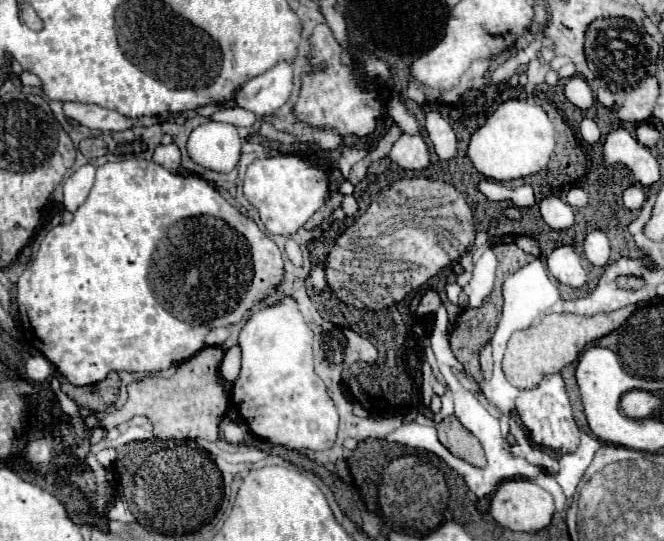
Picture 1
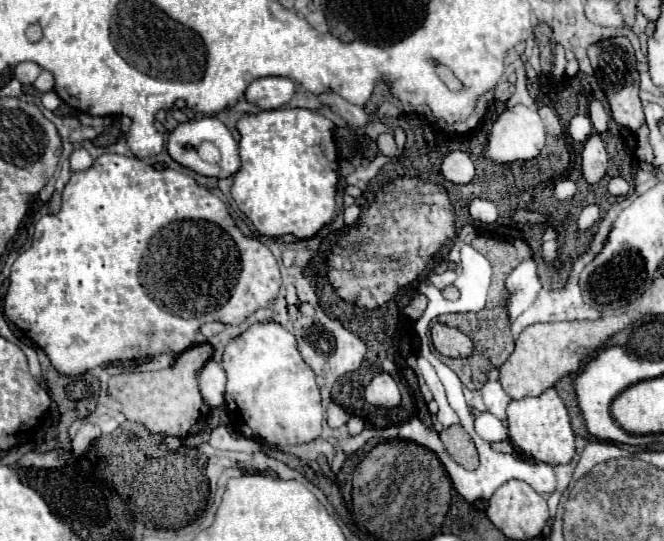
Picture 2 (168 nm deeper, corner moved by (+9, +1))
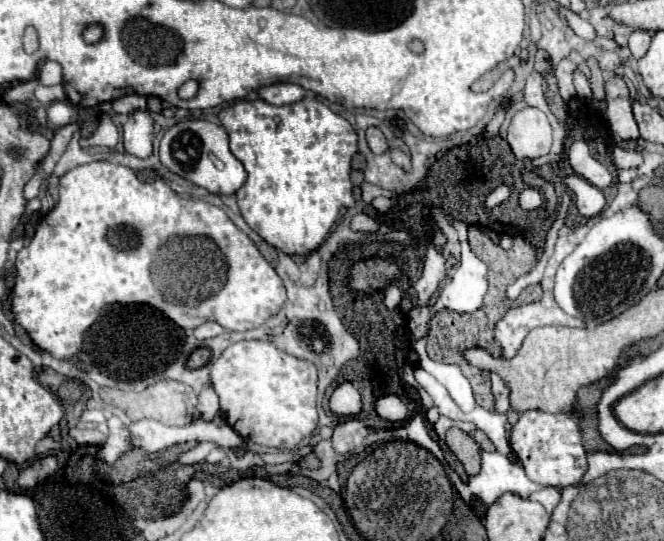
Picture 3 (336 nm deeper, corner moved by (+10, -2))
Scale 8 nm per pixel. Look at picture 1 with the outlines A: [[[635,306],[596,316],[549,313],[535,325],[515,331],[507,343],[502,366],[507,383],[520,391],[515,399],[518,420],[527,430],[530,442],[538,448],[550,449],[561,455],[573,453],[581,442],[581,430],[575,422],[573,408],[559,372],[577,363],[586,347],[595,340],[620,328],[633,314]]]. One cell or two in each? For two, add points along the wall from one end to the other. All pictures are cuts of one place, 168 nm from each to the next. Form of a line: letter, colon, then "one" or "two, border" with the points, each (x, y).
A: two, border (558, 373), (547, 374), (533, 387), (520, 391)

